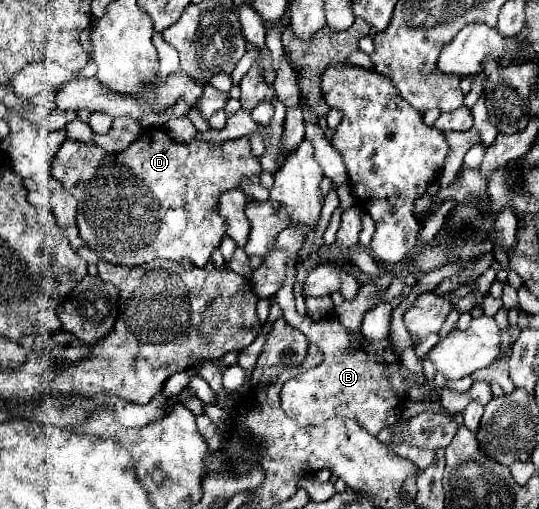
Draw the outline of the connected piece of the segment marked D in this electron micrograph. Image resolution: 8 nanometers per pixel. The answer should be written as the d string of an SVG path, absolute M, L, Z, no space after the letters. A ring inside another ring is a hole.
M156 128L150 134L142 134L130 148L120 154L106 154L94 144L82 144L78 140L66 140L54 158L52 176L64 184L64 188L78 200L78 228L80 238L90 250L94 250L104 262L116 266L142 266L156 258L164 260L192 260L204 268L210 262L212 252L226 236L226 220L218 214L218 196L226 190L238 188L244 180L260 182L260 162L252 154L250 140L228 140L220 146L206 142L180 144L172 140L164 130Z

